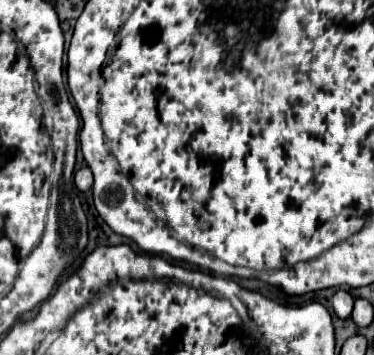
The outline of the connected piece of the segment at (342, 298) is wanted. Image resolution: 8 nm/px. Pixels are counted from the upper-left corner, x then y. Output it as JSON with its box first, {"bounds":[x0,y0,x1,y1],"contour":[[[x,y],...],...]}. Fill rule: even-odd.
{"bounds":[332,290,354,320],"contour":[[[338,290],[332,296],[332,308],[334,308],[334,312],[336,312],[338,318],[346,320],[346,318],[350,318],[350,314],[354,310],[354,298],[346,290]]]}

